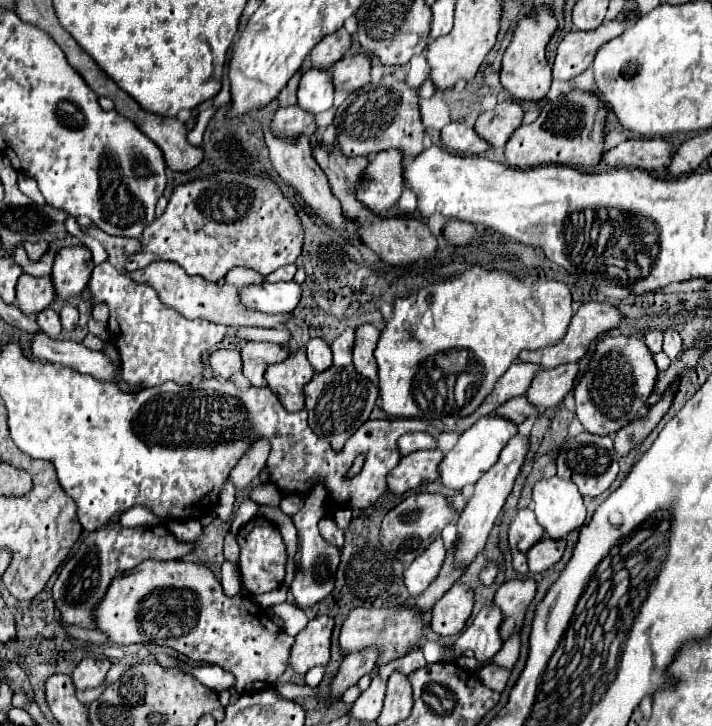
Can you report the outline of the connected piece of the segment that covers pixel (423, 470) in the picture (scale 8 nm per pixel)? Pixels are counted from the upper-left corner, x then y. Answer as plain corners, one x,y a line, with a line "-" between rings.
419,450
403,456
387,476
389,490
395,494
405,494
407,490
439,480
437,464
441,462
441,458
441,450

